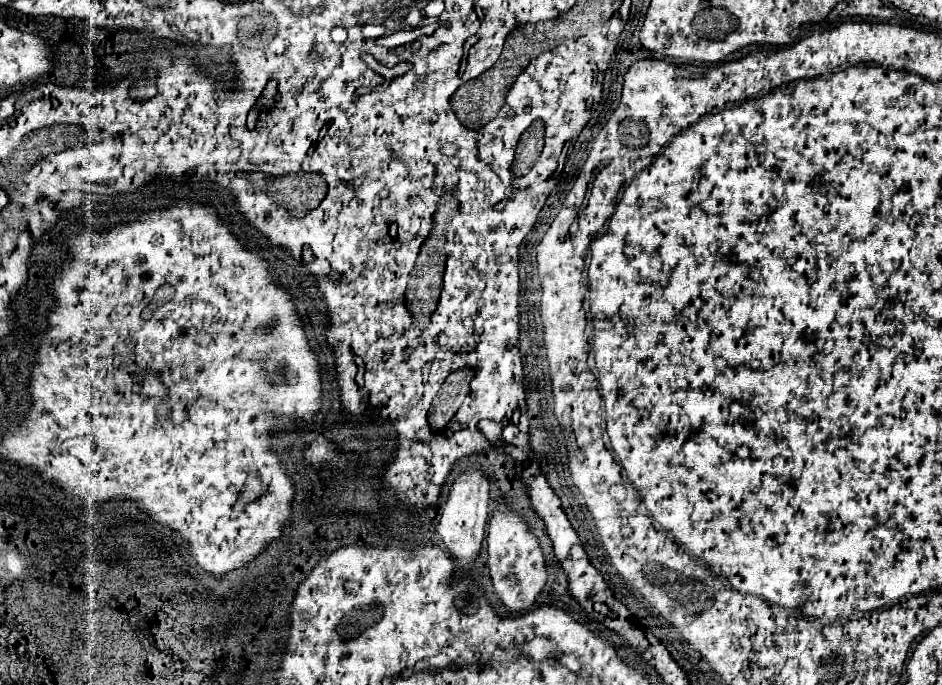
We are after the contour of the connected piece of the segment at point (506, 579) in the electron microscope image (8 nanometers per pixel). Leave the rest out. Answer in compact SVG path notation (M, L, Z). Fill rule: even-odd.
M500 504L494 510L488 528L488 568L496 596L500 598L502 606L510 612L530 610L540 596L546 584L546 566L544 556L538 546L538 540L528 530L526 522L508 506Z

